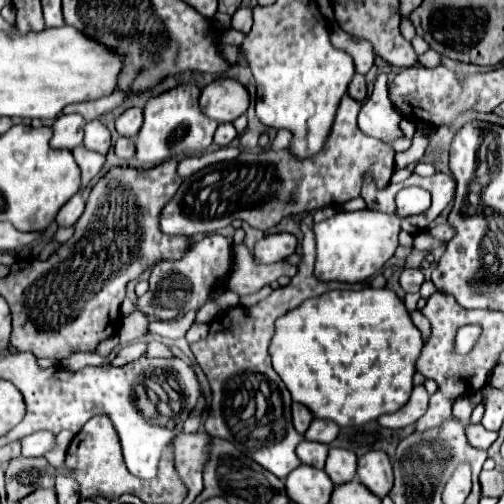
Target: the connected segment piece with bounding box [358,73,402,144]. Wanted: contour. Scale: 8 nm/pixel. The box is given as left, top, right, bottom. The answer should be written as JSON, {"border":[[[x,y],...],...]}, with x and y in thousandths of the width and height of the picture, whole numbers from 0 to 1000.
{"border":[[[768,147],[748,149],[738,190],[718,206],[710,250],[722,266],[754,274],[758,282],[774,286],[782,274],[798,270],[798,258],[790,250],[798,234],[794,234],[794,222],[786,222],[786,214],[778,210],[770,194],[768,163]]]}

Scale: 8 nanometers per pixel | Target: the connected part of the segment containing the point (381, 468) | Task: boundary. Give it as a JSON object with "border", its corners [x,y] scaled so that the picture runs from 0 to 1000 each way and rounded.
{"border":[[[766,897],[722,901],[710,913],[706,944],[750,988],[762,988],[778,972],[778,921],[774,921]]]}

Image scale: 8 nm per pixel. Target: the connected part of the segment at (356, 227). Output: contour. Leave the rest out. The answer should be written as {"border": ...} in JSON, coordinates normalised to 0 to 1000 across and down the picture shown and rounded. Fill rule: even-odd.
{"border":[[[746,417],[667,421],[659,433],[623,444],[627,460],[627,552],[667,560],[722,560],[738,552],[782,508],[802,429],[794,421],[762,425]]]}

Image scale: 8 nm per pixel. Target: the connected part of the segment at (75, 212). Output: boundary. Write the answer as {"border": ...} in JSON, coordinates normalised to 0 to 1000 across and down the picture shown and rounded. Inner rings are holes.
{"border":[[[147,385],[119,417],[115,417],[115,429],[111,429],[111,444],[115,448],[147,448],[151,437],[163,429],[167,421],[167,393],[159,385]]]}

